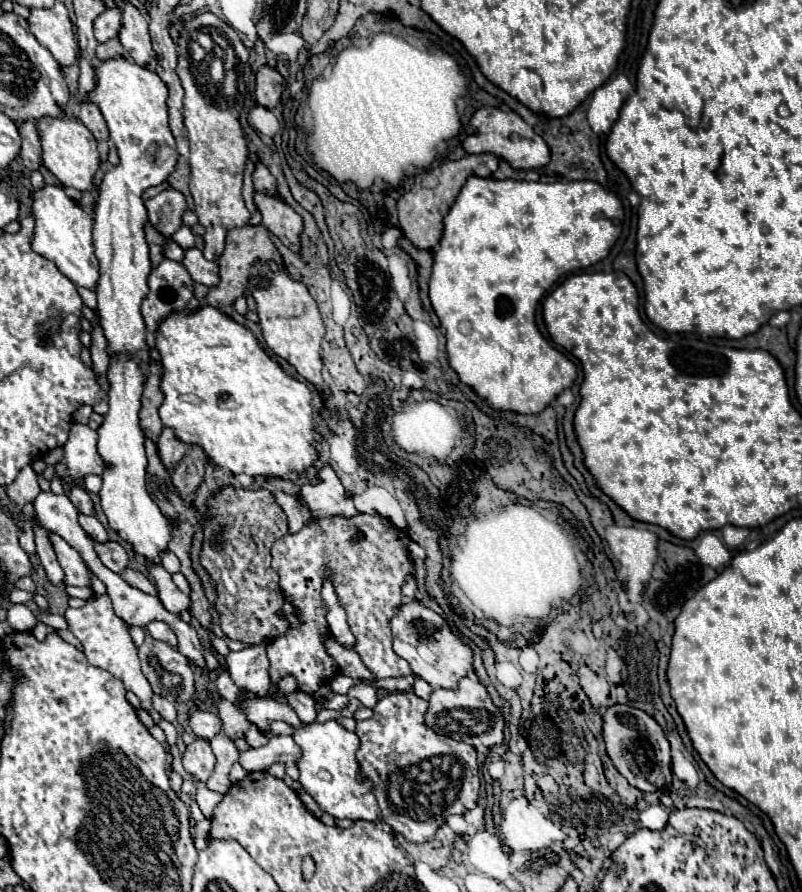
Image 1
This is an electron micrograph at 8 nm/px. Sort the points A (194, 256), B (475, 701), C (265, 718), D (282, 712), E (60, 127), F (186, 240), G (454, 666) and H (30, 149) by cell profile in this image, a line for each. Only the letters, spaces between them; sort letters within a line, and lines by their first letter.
A
B
C D
E
F
G
H

